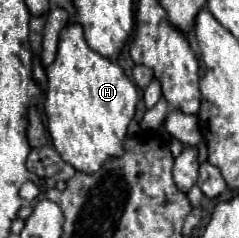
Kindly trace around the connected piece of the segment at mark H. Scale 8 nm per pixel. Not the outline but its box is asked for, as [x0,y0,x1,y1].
[44,24,138,174]

